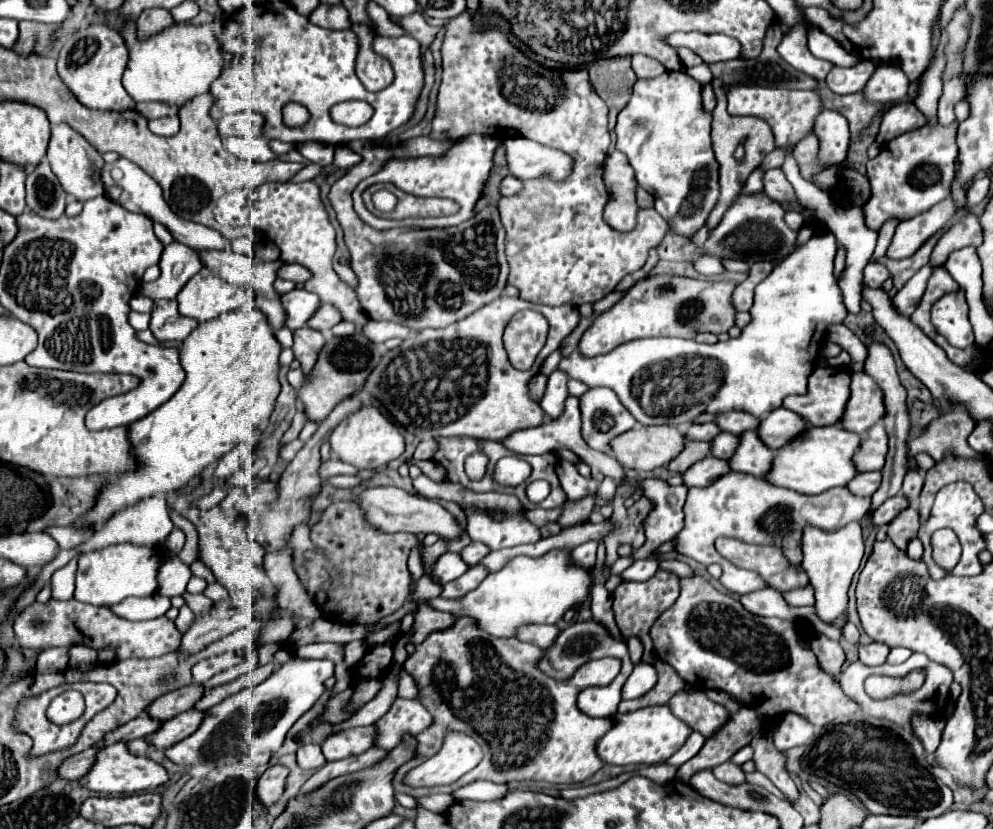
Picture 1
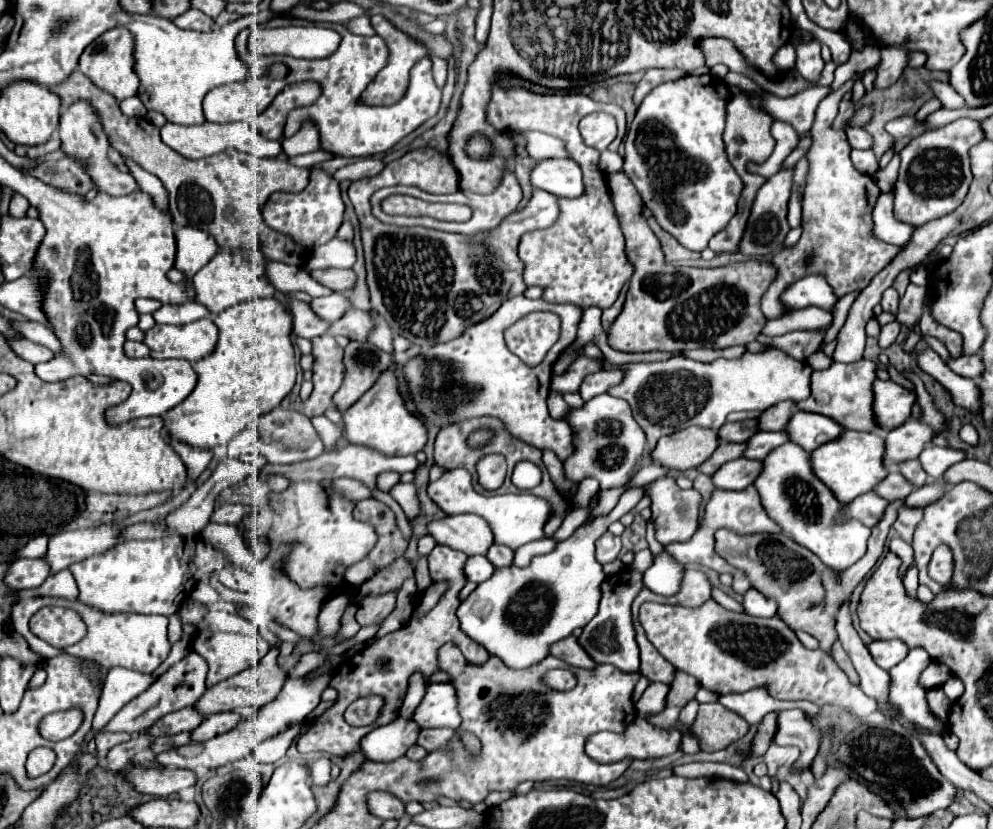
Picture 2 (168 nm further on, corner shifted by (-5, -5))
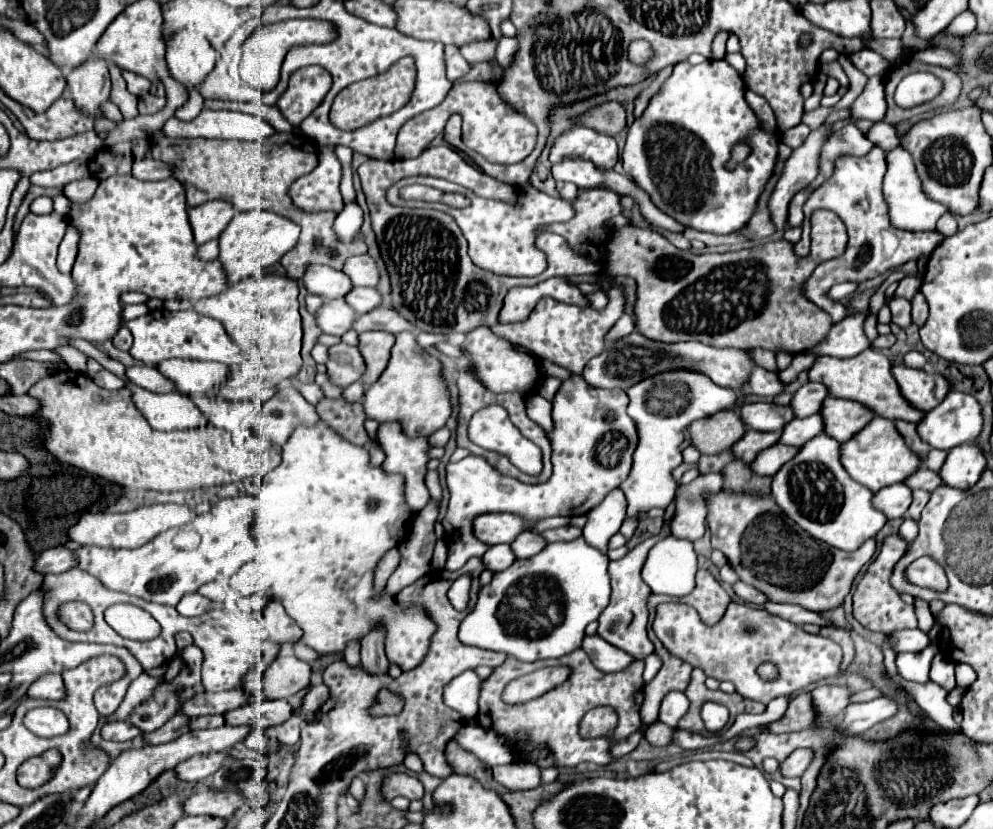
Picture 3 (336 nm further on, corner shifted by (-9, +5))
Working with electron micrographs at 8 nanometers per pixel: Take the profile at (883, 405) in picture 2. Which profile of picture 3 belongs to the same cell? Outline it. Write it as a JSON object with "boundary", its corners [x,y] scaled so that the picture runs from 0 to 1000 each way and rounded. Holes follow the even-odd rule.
{"boundary":[[[900,441],[898,451],[904,458],[908,478],[928,497],[943,492],[957,470],[957,461],[949,451],[937,451],[914,441]]]}

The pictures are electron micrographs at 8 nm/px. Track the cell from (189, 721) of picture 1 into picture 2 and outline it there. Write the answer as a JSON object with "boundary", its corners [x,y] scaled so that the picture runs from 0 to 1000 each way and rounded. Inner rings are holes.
{"boundary":[[[222,859],[222,861],[213,861],[205,866],[205,873],[201,873],[201,878],[195,878],[191,883],[193,895],[205,895],[211,893],[224,883],[230,883],[232,878],[236,878],[242,871],[242,864],[236,859]]]}

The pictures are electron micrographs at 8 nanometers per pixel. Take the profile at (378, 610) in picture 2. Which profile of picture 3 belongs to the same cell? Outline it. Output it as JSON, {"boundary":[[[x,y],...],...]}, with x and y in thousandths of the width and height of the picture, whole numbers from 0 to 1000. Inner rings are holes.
{"boundary":[[[375,760],[367,772],[363,782],[363,803],[371,813],[391,813],[391,796],[387,791],[387,762]]]}

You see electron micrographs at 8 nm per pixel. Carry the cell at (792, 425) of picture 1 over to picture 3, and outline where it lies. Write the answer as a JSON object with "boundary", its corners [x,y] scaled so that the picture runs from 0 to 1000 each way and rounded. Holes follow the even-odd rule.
{"boundary":[[[832,480],[828,502],[832,511],[832,524],[850,536],[858,526],[862,526],[882,499],[862,483]]]}

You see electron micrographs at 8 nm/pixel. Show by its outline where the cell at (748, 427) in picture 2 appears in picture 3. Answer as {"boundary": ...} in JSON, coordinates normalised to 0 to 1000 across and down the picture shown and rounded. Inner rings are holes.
{"boundary":[[[761,485],[761,487],[749,487],[745,492],[745,502],[751,514],[765,519],[765,521],[779,521],[788,519],[798,504],[798,490],[783,490],[777,485]]]}

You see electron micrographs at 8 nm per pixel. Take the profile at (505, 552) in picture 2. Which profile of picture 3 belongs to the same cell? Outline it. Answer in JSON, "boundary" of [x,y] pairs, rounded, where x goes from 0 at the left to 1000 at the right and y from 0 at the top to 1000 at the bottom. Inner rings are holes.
{"boundary":[[[528,642],[514,659],[522,673],[534,673],[534,671],[542,668],[544,663],[548,663],[548,659],[552,659],[552,654],[540,642]]]}

